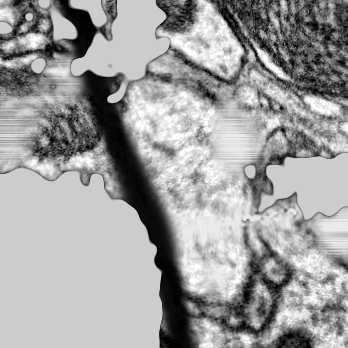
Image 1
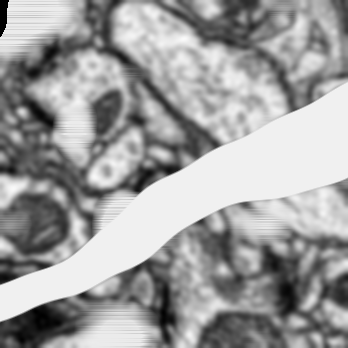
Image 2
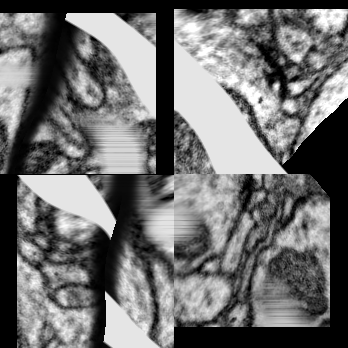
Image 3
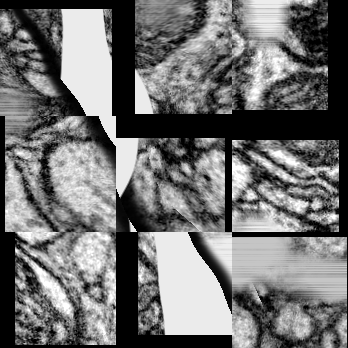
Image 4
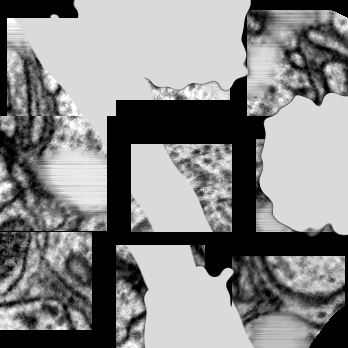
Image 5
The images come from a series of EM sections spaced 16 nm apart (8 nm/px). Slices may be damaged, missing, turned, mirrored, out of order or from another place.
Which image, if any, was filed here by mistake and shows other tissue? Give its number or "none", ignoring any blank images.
5

